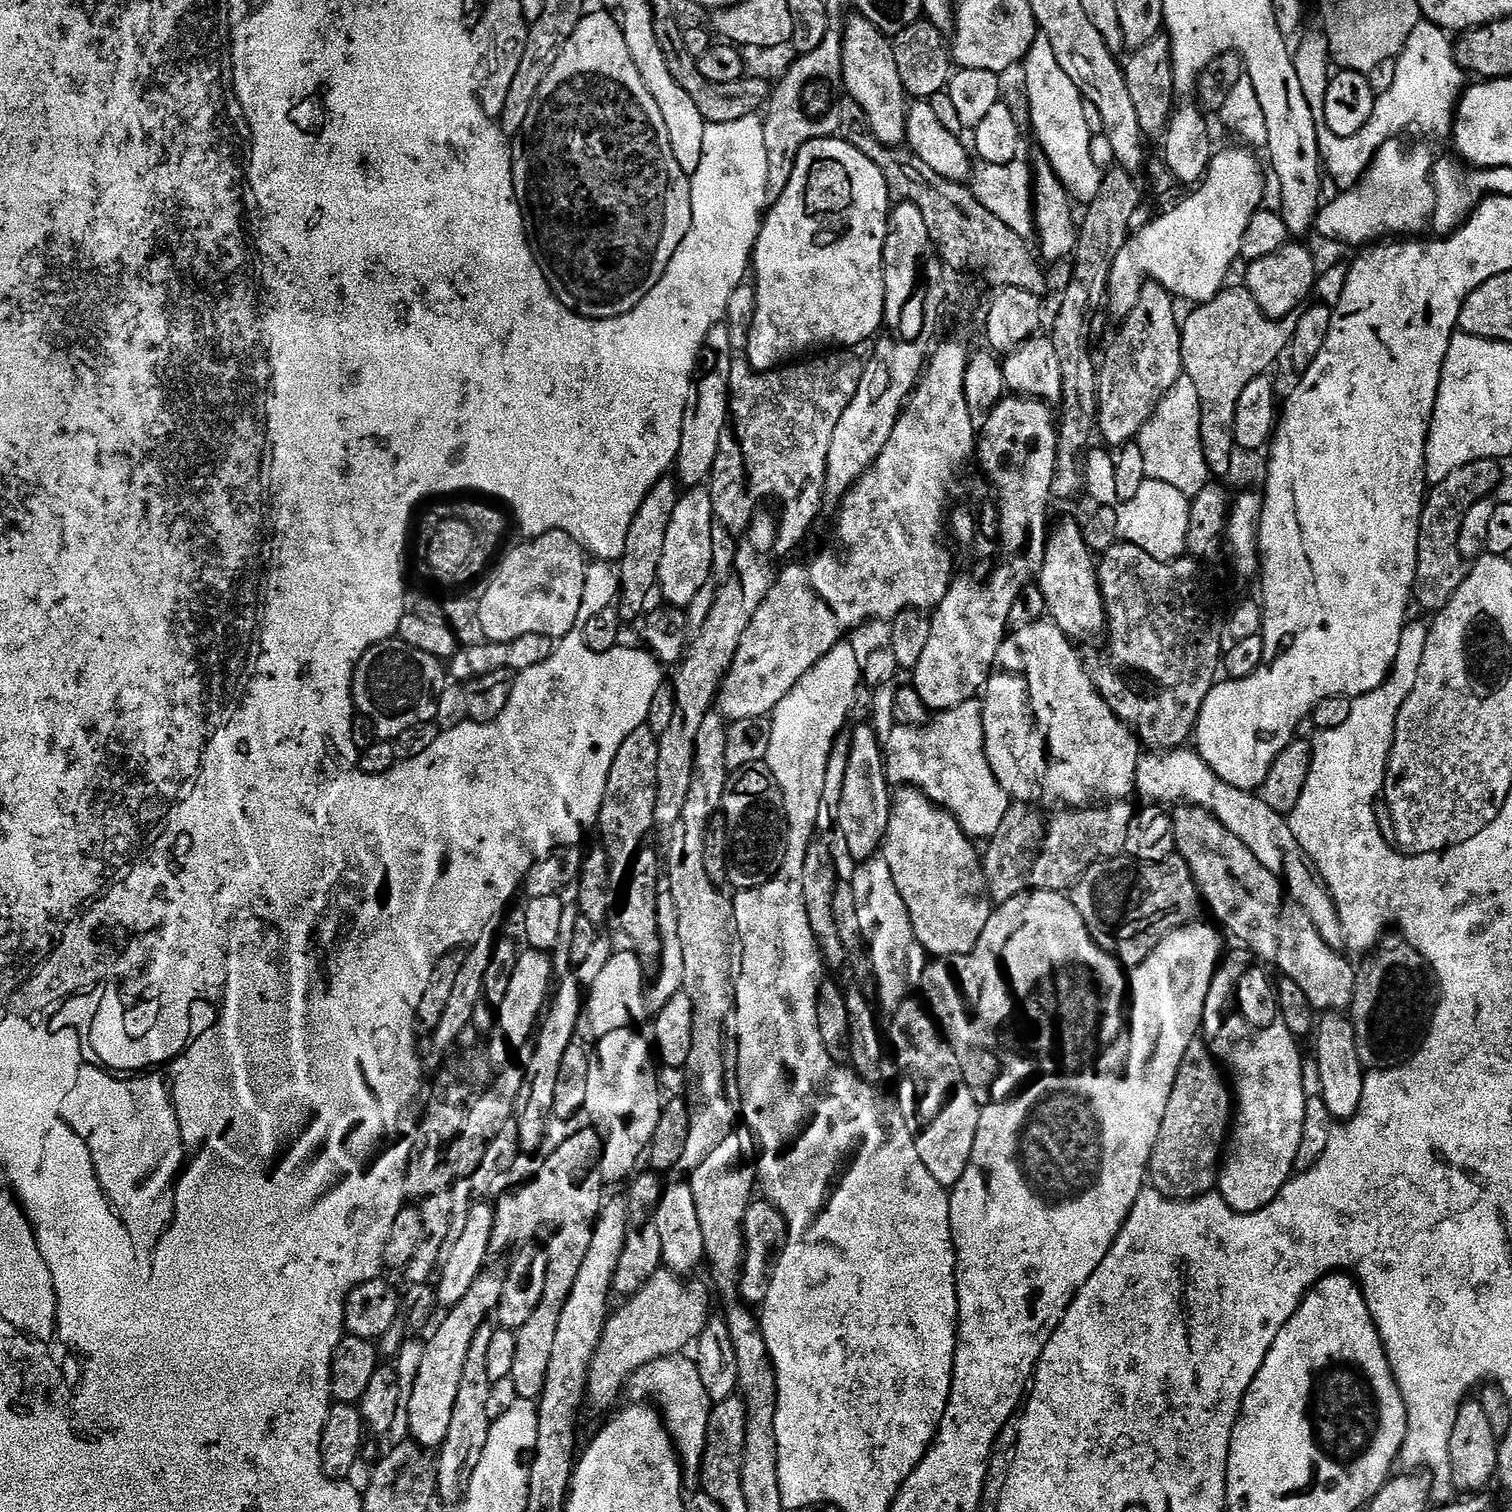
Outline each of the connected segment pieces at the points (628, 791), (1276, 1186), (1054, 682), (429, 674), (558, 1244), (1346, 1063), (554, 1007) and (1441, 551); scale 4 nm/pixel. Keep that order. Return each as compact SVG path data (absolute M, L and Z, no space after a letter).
M648 727L634 730L626 742L622 742L622 750L618 750L618 758L614 758L614 766L610 766L610 778L606 782L606 794L602 802L602 810L598 821L598 833L602 839L602 847L606 850L610 862L610 878L613 885L620 886L628 879L628 872L636 860L636 855L645 847L648 831L656 828L654 806L658 798L658 752L660 742L658 736Z
M1240 951L1232 957L1229 955L1216 969L1210 994L1206 994L1202 1032L1212 1049L1212 1055L1230 1073L1234 1085L1236 1113L1218 1173L1218 1194L1235 1212L1257 1212L1274 1202L1274 1198L1278 1198L1294 1175L1309 1093L1304 1092L1304 1064L1300 1061L1300 1048L1296 1045L1299 1043L1284 1025L1273 981L1268 981L1267 974L1263 972L1265 969L1253 953Z
M1048 618L1029 628L1015 629L998 646L982 696L984 745L994 776L1009 797L1033 806L1056 804L1059 800L1064 806L1084 806L1089 803L1088 795L1097 792L1108 796L1104 798L1109 801L1124 802L1137 784L1148 799L1145 801L1160 806L1183 802L1202 807L1214 814L1238 842L1250 846L1250 854L1279 878L1289 896L1310 914L1310 922L1314 922L1325 942L1337 950L1343 949L1344 931L1334 898L1315 862L1304 853L1298 838L1294 838L1288 816L1266 806L1263 795L1235 788L1218 778L1195 750L1187 747L1164 750L1156 754L1160 756L1144 756L1140 760L1141 737L1110 710L1090 672L1088 676L1084 669L1076 648Z
M401 638L383 640L370 646L356 667L352 679L355 707L372 723L379 739L395 742L410 726L422 726L435 721L438 702L446 687L446 664L426 650L416 649Z
M587 1127L566 1137L545 1158L536 1177L525 1188L517 1190L516 1196L504 1196L500 1204L495 1205L496 1221L492 1231L492 1248L495 1251L506 1251L508 1244L537 1240L542 1242L544 1251L548 1253L546 1290L542 1290L542 1302L538 1302L538 1310L530 1314L526 1326L515 1333L517 1350L510 1378L517 1397L522 1400L539 1401L546 1386L546 1370L550 1366L562 1306L566 1306L566 1298L570 1298L570 1290L574 1290L578 1270L582 1270L586 1250L590 1250L596 1218L606 1200L606 1185L600 1173L604 1141L595 1127Z
M1324 1014L1314 1028L1316 1036L1316 1072L1320 1075L1319 1095L1324 1097L1326 1110L1330 1110L1333 1121L1347 1122L1362 1102L1362 1086L1366 1068L1360 1065L1362 1045L1356 1039L1356 1026L1344 1014Z
M597 938L594 946L590 949L590 955L583 962L575 965L572 971L559 981L559 984L555 987L554 995L551 997L550 1003L543 1013L542 1021L534 1036L536 1049L533 1050L528 1064L525 1063L523 1065L524 1081L522 1082L521 1093L518 1094L515 1107L514 1119L518 1126L521 1153L528 1154L528 1152L536 1152L544 1144L544 1131L548 1128L548 1119L553 1119L554 1116L554 1089L558 1083L558 1073L562 1066L562 1057L566 1055L568 1047L577 1039L580 1031L582 1010L584 1009L584 1004L588 1001L588 991L594 986L594 982L598 982L598 974L602 974L602 970L606 970L606 962L610 962L613 951L614 945L610 941L604 940L604 938Z
M1481 458L1454 470L1445 480L1439 481L1436 488L1427 493L1418 530L1418 554L1416 555L1416 586L1414 589L1415 603L1420 603L1426 611L1438 614L1448 605L1450 598L1458 590L1466 575L1466 561L1458 550L1458 530L1462 530L1462 518L1466 518L1466 510L1474 506L1474 502L1489 499L1492 491L1500 484L1500 468L1492 458Z

